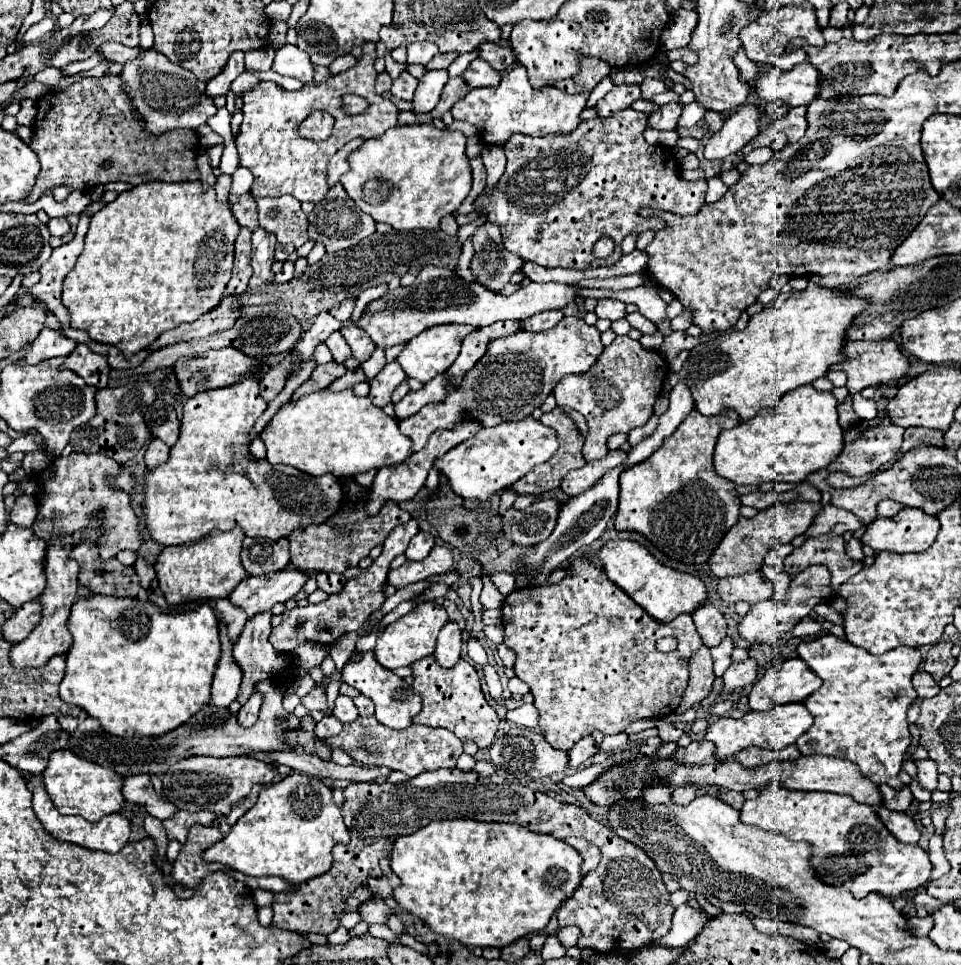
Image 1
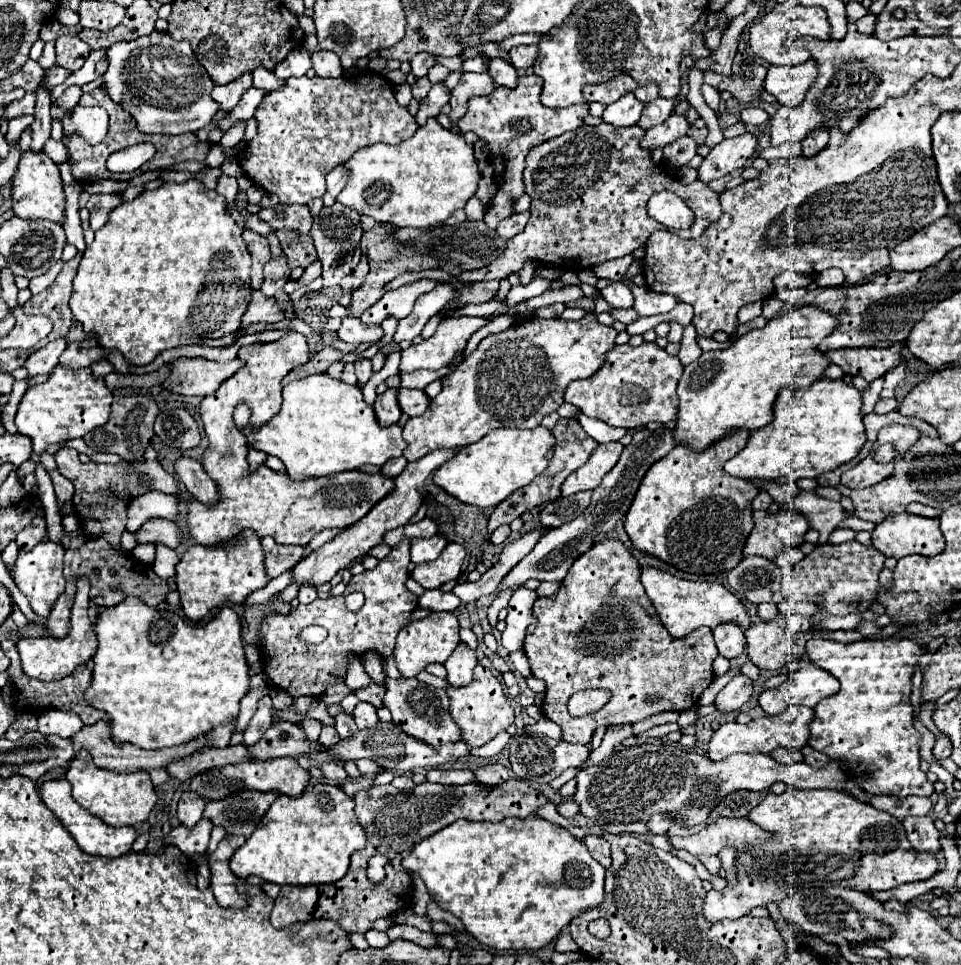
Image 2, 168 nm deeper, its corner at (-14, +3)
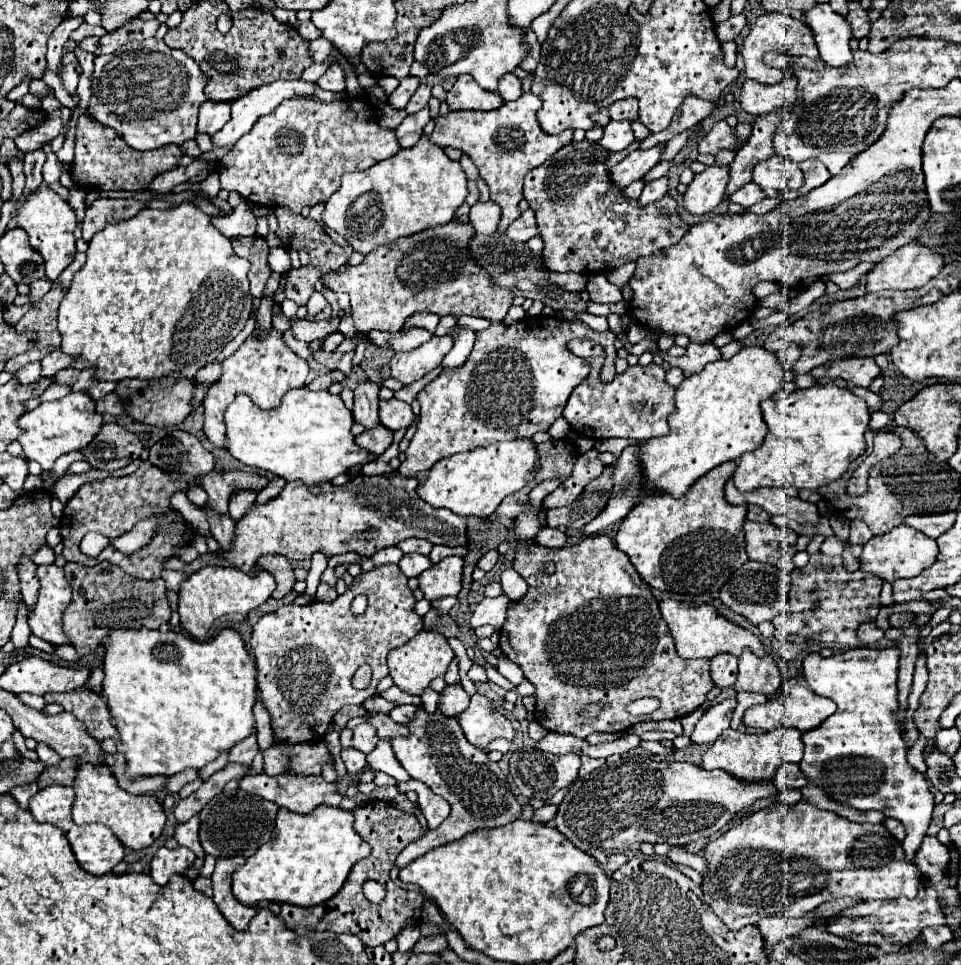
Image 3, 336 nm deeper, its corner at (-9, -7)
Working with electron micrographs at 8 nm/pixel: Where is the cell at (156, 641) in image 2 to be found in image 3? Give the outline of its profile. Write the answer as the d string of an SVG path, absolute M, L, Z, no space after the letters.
M222 629L212 643L194 641L174 631L112 631L104 655L104 675L102 691L108 697L110 715L120 731L120 741L128 759L128 775L132 779L152 775L172 777L184 769L202 769L220 753L230 751L238 741L256 731L252 707L258 691L258 669L254 657L234 629Z

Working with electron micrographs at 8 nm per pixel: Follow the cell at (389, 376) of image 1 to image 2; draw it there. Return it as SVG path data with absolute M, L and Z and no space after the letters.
M389 387L385 393L377 395L375 399L375 415L379 417L379 421L383 421L383 425L393 425L401 417L397 391L399 391L397 387Z

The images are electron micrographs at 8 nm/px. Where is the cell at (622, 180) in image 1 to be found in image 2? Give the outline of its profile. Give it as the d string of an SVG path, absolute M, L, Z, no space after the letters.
M601 123L595 127L583 125L577 131L535 145L527 155L527 167L523 171L525 193L531 197L529 223L507 241L505 251L493 263L477 271L459 273L459 283L503 279L523 269L529 261L565 271L581 271L633 253L645 245L653 231L665 229L647 215L647 201L659 191L679 195L695 213L695 223L689 229L671 231L683 239L699 237L723 213L719 193L699 179L687 185L667 173L663 163L655 163L651 151L641 147L643 137L645 129L639 125L617 127Z

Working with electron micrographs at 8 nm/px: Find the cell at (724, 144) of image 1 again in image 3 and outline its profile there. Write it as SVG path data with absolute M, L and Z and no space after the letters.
M712 165L712 167L706 167L704 173L698 173L682 197L684 211L688 211L690 215L712 213L724 197L726 171L728 171L728 167Z

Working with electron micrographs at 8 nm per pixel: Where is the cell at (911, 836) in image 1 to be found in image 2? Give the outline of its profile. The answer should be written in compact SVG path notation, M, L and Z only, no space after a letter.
M925 815L925 817L905 817L903 827L907 831L907 839L909 839L913 849L931 851L931 853L937 853L941 849L939 831L935 829L933 819L929 815Z

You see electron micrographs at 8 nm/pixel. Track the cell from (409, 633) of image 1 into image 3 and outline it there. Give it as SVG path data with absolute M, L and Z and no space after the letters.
M420 631L414 639L410 639L410 643L404 643L402 647L394 649L388 655L390 677L394 679L394 685L400 687L404 693L422 695L422 691L426 687L430 687L430 681L434 681L436 677L444 677L446 675L452 657L454 657L454 651L448 645L444 635L434 633L434 631Z

